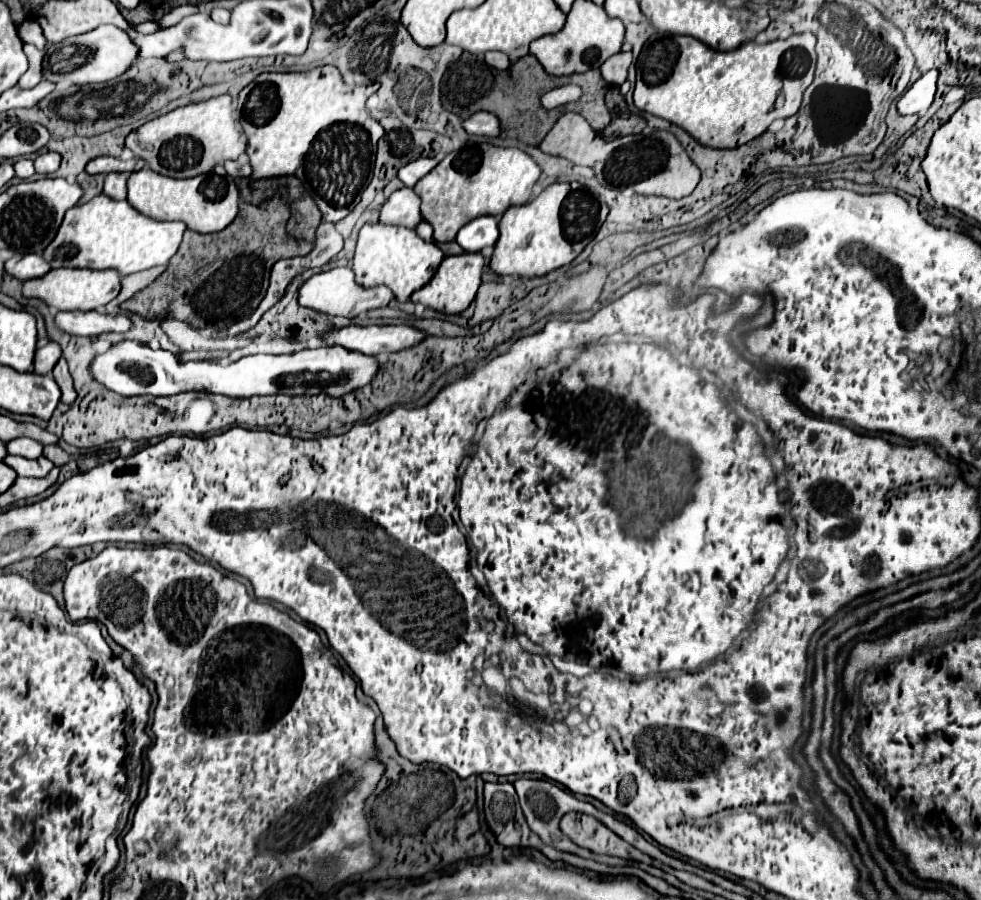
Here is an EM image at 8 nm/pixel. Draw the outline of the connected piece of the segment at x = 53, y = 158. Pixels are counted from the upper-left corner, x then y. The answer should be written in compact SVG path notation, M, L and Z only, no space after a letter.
M54 151L42 153L42 155L38 155L34 159L34 165L36 165L36 173L40 173L40 175L52 175L60 167L60 155L54 153Z

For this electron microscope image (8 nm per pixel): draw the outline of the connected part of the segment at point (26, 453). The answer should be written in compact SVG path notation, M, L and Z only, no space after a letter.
M20 437L20 439L6 443L6 453L8 455L20 455L20 457L26 457L26 459L38 459L42 455L42 447L44 445L34 441L34 439Z

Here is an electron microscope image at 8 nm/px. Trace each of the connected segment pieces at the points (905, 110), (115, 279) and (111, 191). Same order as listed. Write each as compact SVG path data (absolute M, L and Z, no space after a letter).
M930 69L916 83L912 83L910 89L898 99L898 113L900 115L912 115L912 113L922 115L934 101L936 79L938 79L938 71Z
M50 269L44 277L28 279L22 285L24 297L36 297L42 299L52 311L92 311L100 305L106 305L112 301L120 291L120 275L114 269L94 271L94 269Z
M108 173L104 179L102 193L110 199L126 199L126 179L128 173Z

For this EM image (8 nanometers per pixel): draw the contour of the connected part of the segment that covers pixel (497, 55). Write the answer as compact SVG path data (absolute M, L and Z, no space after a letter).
M488 51L484 55L484 61L494 69L508 69L510 67L510 59L500 51Z

